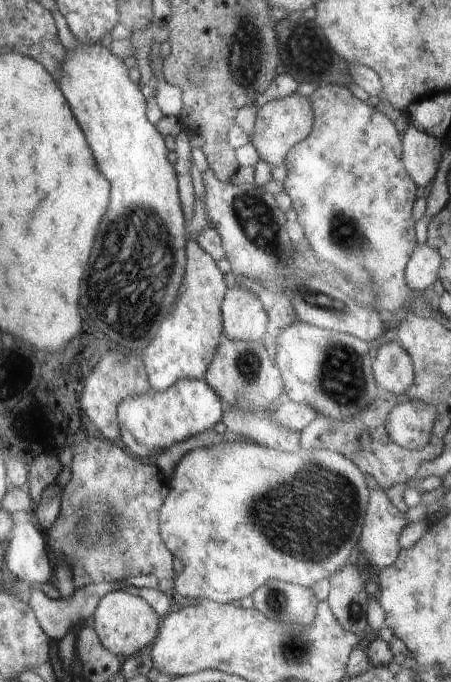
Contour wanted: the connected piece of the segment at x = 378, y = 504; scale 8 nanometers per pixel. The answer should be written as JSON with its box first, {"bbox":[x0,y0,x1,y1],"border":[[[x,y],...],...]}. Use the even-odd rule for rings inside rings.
{"bbox":[358,484,406,569],"border":[[[378,484],[376,490],[370,490],[370,499],[366,510],[364,526],[359,539],[358,549],[361,559],[366,560],[371,567],[384,569],[390,564],[394,564],[400,556],[399,537],[406,525],[405,514],[401,514],[393,506],[387,497],[386,490]]]}

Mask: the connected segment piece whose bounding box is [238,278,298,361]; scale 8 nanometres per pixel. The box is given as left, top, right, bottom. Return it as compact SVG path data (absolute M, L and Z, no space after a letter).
M240 278L238 286L252 290L254 296L258 296L258 300L260 300L266 314L268 314L267 330L262 343L266 346L270 359L274 361L276 359L278 334L282 330L288 329L288 326L298 322L296 310L294 310L292 300L290 300L292 294L288 294L286 288L284 288L284 294L280 294L280 290L274 292L270 286L266 286L264 282L260 282L256 278Z

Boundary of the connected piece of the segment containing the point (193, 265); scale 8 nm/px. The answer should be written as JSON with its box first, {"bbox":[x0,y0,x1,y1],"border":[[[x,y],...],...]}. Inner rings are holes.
{"bbox":[139,238,227,392],"border":[[[187,238],[185,252],[186,267],[178,292],[178,304],[170,310],[164,322],[160,322],[158,334],[152,344],[139,355],[153,392],[168,390],[180,378],[205,380],[206,370],[223,336],[221,307],[227,288],[224,274],[216,261],[200,248],[196,240]]]}

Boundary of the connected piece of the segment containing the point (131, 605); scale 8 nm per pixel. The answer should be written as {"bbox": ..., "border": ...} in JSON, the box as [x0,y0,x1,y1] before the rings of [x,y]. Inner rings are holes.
{"bbox":[91,590,160,660],"border":[[[114,590],[104,594],[91,619],[100,643],[122,660],[140,656],[142,648],[156,641],[160,619],[154,608],[140,596]]]}

